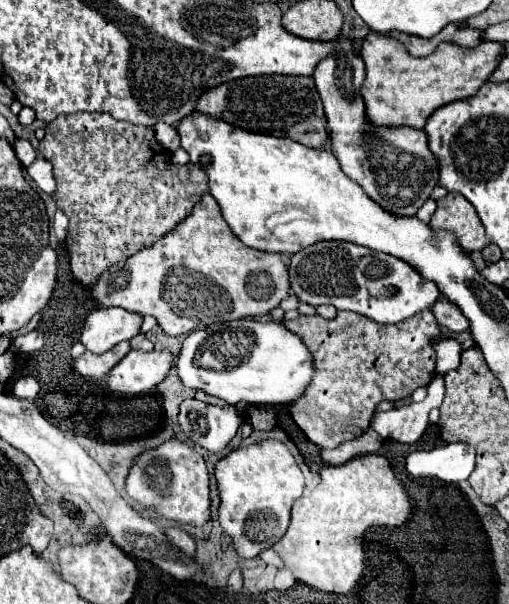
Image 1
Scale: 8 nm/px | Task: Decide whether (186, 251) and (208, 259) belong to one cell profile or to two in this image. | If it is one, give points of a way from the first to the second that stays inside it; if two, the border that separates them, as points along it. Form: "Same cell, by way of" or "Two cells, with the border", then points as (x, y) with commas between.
Same cell, by way of (199, 263)

